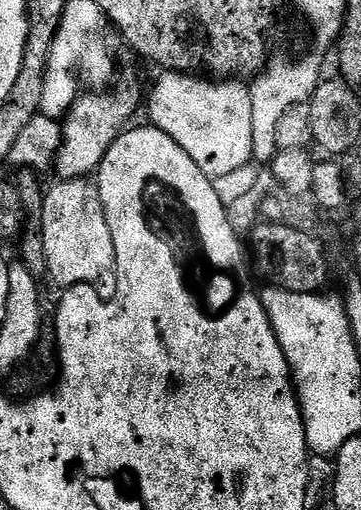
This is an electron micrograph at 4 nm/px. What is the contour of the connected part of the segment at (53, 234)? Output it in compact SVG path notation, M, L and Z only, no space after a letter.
M61 179L48 186L43 203L43 251L45 268L60 287L85 287L97 283L119 261L119 245L107 223L101 196L89 179Z

